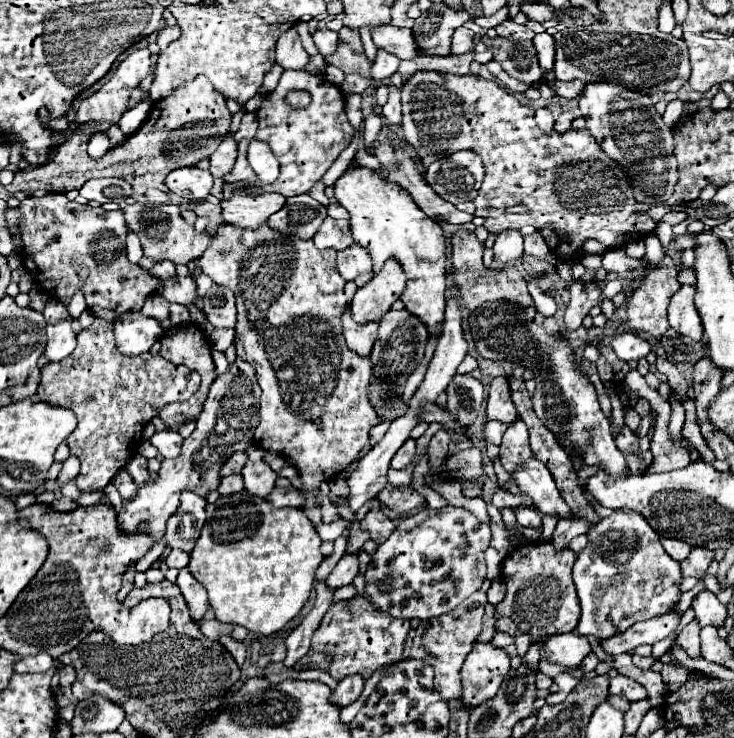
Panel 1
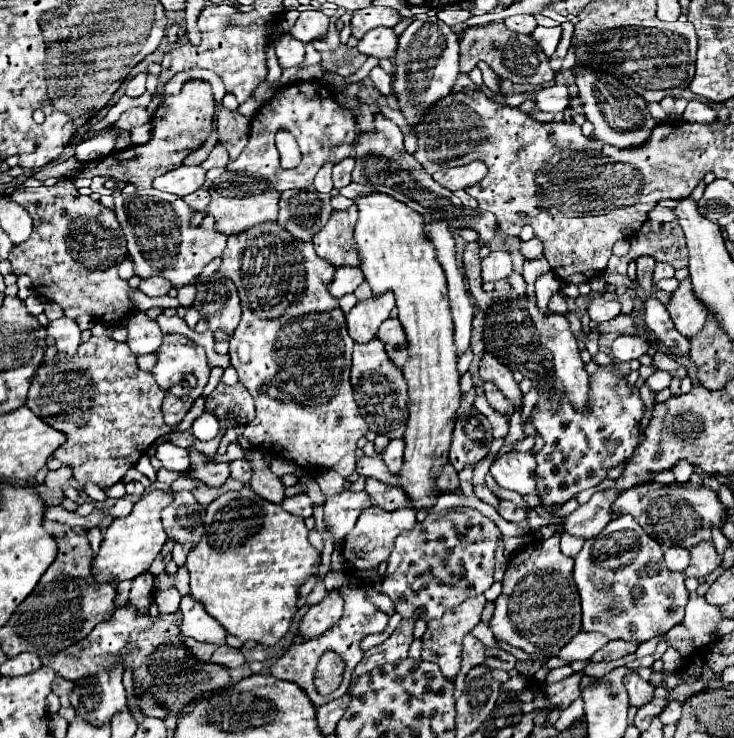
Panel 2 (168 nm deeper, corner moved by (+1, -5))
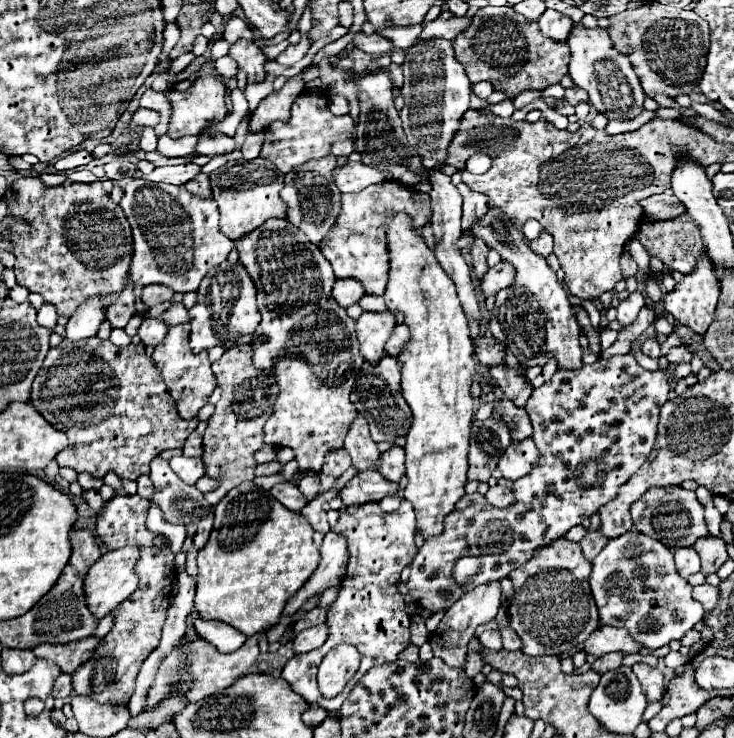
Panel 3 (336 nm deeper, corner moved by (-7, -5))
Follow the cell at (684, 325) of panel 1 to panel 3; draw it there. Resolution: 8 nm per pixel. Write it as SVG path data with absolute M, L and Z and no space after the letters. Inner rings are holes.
M703 255L695 271L685 275L685 279L677 283L675 291L665 295L663 305L665 311L671 313L681 325L703 335L715 319L717 297L717 273L713 271L713 267L709 267L709 261Z

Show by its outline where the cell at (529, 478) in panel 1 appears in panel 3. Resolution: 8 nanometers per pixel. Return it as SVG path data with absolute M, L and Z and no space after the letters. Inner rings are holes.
M525 439L525 441L511 443L507 451L501 455L497 467L501 469L505 479L517 481L525 477L537 465L537 459L539 459L539 451L533 439Z

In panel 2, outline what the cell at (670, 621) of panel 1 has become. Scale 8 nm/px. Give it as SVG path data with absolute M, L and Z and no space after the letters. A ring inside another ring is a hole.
M609 641L601 651L597 651L591 661L597 663L597 661L613 661L613 659L621 659L629 653L635 653L637 649L637 643L625 643L625 641Z

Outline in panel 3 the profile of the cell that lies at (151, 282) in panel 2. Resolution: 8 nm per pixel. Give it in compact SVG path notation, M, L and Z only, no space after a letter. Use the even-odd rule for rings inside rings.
M147 285L143 289L143 295L141 295L143 303L147 303L147 305L169 301L171 297L173 297L173 291L169 287L165 287L165 285Z

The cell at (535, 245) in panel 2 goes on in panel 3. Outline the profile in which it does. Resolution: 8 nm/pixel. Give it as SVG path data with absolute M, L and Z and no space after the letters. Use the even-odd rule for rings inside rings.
M543 231L535 241L529 243L529 247L531 247L537 255L547 257L547 255L551 254L553 251L553 237L551 237L547 231Z

